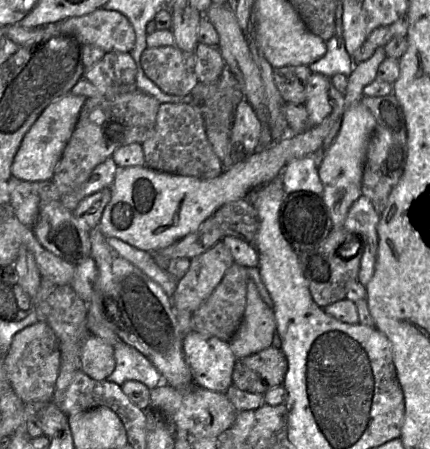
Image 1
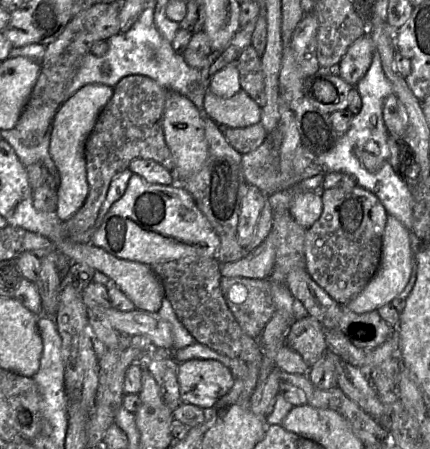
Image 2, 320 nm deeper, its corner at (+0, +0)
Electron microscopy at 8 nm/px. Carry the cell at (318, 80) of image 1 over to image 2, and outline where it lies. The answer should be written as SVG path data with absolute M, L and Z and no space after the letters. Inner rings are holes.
M367 35L362 36L348 48L338 63L337 75L355 87L371 65L374 53L371 38Z

